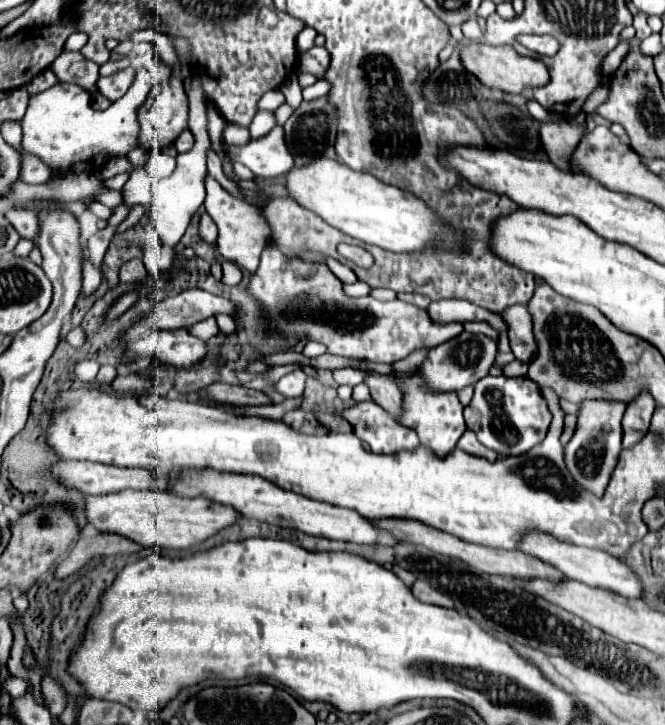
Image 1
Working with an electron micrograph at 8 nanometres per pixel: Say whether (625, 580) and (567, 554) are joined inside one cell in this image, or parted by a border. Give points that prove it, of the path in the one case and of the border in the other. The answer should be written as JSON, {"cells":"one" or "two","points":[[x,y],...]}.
{"cells":"one","points":[[624,584]]}

